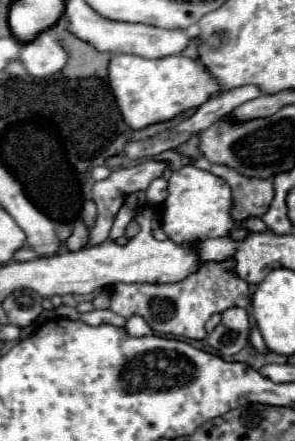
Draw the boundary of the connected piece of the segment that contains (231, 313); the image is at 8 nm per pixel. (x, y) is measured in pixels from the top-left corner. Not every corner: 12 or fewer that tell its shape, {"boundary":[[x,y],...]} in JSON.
{"boundary":[[227,308],[207,342],[237,354],[249,338],[245,308]]}

